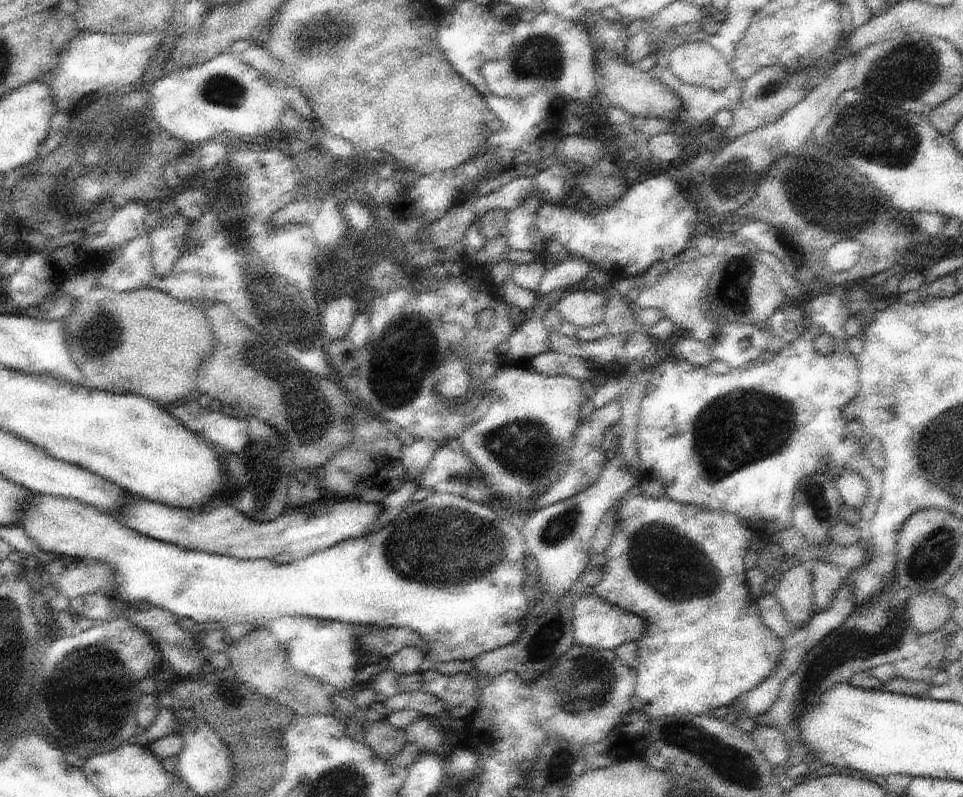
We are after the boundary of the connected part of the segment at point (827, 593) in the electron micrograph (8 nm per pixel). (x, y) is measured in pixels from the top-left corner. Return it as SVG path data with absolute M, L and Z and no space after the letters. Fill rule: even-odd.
M822 560L812 568L814 610L816 613L826 611L830 602L840 592L842 584L844 584L841 572L842 570L838 566Z

